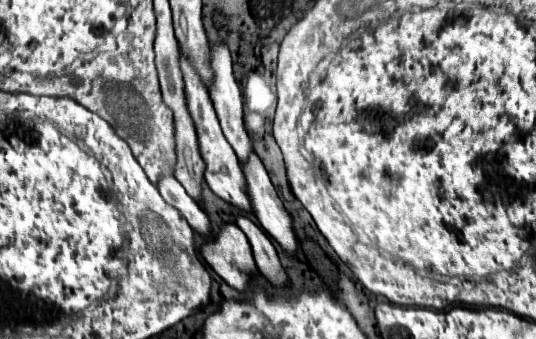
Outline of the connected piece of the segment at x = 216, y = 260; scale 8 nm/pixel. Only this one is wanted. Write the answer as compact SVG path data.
M224 224L220 234L204 244L202 256L212 270L238 292L246 292L252 278L258 276L250 242L236 224Z

